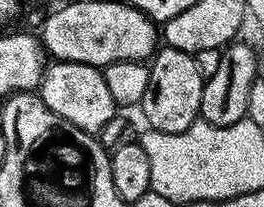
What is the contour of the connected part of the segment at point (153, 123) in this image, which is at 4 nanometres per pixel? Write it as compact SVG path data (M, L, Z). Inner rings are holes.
M169 46L163 47L153 57L148 90L140 112L146 115L147 125L160 134L182 135L200 120L207 77L202 76L202 68L194 60L197 59L191 53Z

